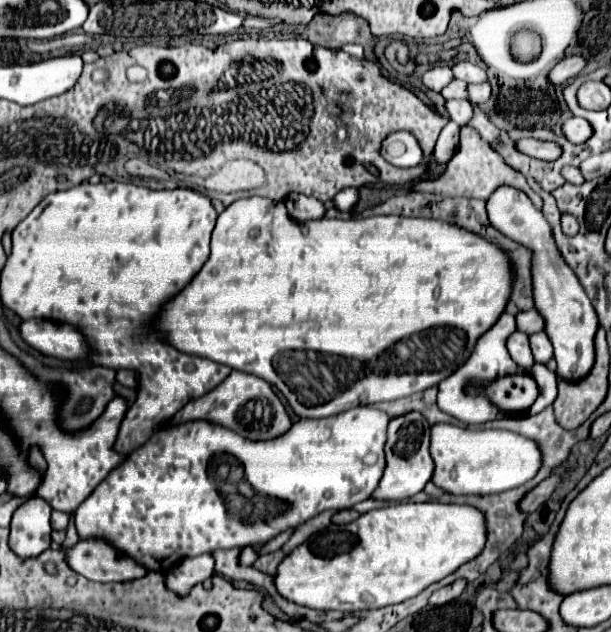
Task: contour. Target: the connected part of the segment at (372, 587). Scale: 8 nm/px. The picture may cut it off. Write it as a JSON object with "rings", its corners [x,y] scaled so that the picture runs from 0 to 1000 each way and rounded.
{"rings":[[[651,796],[609,805],[570,831],[540,831],[484,866],[458,891],[452,932],[475,951],[507,964],[553,964],[566,970],[635,960],[687,941],[700,926],[740,910],[753,894],[779,884],[795,862],[795,815],[773,799],[743,796]]]}

